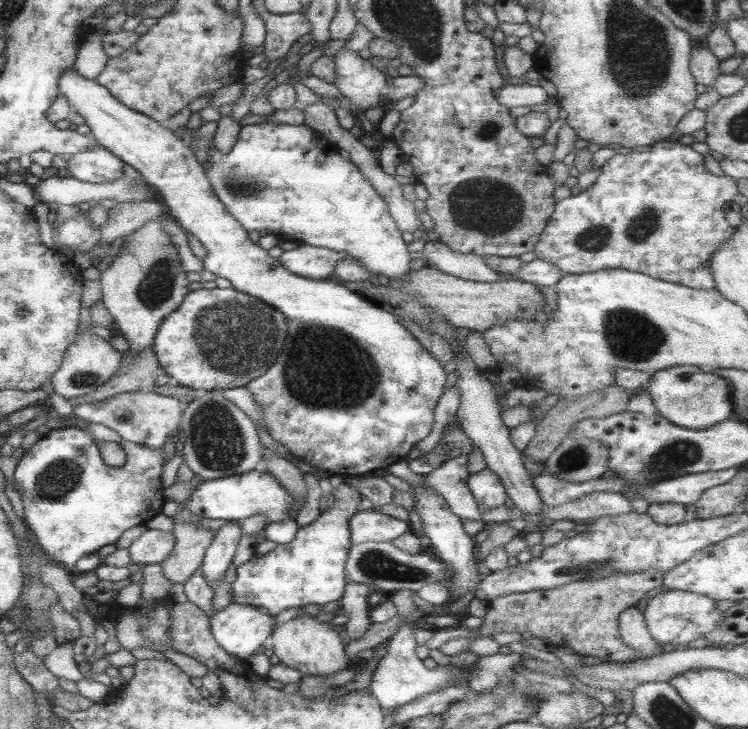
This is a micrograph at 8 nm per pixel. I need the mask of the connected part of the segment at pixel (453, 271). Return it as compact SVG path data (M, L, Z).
M427 241L420 251L429 267L449 276L473 282L493 282L503 279L495 274L495 270L484 264L484 257L473 253L455 252L439 241Z

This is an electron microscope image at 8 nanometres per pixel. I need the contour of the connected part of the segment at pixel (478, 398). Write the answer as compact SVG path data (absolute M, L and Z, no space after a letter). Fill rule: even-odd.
M467 356L459 358L455 362L457 378L453 386L459 391L459 406L455 411L454 418L461 431L471 440L483 457L486 468L489 469L500 480L506 497L524 514L521 519L527 522L525 532L547 530L547 526L542 522L540 515L541 500L537 494L537 489L533 486L532 478L523 467L521 461L522 451L513 447L509 438L509 428L501 422L499 404L497 401L498 389L492 385L492 382L483 378L483 374L478 372L478 368Z

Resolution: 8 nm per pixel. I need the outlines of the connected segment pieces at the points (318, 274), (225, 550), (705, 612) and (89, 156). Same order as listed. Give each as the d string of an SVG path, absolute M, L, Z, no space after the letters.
M297 245L291 250L283 251L276 259L285 270L293 274L313 280L324 280L331 276L335 265L344 257L343 254L326 248Z
M239 521L226 523L214 533L213 540L205 549L200 568L207 583L222 582L225 571L231 562L233 551L240 537Z
M669 590L659 591L654 597L646 598L642 617L653 640L659 644L685 644L696 638L704 638L721 620L722 612L715 609L715 600L705 595L693 594L689 591Z
M97 143L66 161L69 176L86 183L111 182L123 176L123 161Z

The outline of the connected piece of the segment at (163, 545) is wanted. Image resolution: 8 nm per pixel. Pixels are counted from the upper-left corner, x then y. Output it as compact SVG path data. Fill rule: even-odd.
M145 529L127 548L130 560L138 566L159 564L173 548L172 533Z

